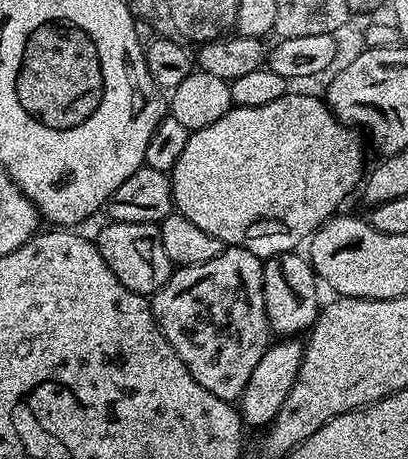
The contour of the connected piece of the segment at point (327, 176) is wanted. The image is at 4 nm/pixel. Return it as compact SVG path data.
M286 94L267 106L234 106L219 122L190 131L187 146L183 146L171 173L176 211L225 245L245 248L262 258L300 249L340 209L337 207L348 198L349 191L362 183L367 163L356 135L360 136L350 125L341 123L319 96Z

